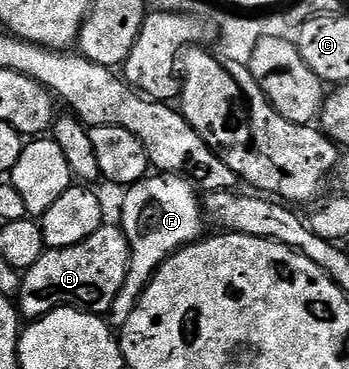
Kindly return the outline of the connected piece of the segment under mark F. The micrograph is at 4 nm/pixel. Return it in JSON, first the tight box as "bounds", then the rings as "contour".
{"bounds":[108,174,204,326],"contour":[[[150,174],[145,180],[129,185],[125,192],[120,227],[128,238],[130,269],[124,278],[124,286],[120,286],[120,294],[116,294],[108,313],[109,323],[114,326],[128,322],[132,310],[161,264],[171,254],[187,248],[203,235],[204,204],[195,185],[185,175]]]}

